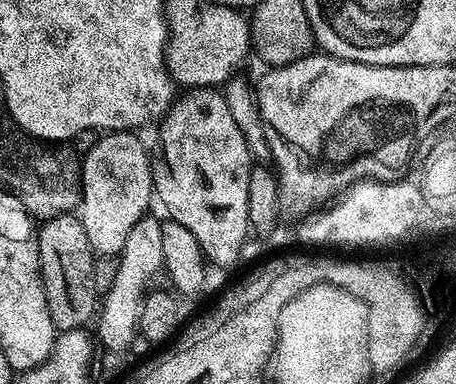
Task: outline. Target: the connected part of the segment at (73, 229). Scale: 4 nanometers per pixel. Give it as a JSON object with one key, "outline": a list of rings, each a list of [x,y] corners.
{"outline":[[[65,213],[59,217],[53,217],[51,221],[41,222],[36,233],[36,240],[38,267],[42,271],[42,286],[48,303],[48,315],[52,315],[55,330],[65,331],[89,326],[90,316],[92,316],[92,321],[96,313],[96,301],[94,305],[94,257],[96,258],[96,253],[88,243],[88,235],[84,231],[81,220],[77,216]]]}

